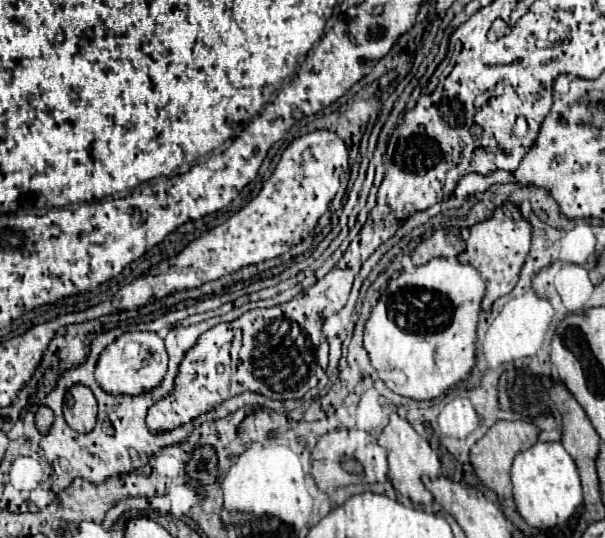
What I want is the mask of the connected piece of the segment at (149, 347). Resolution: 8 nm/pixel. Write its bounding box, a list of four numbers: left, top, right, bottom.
[96,331,168,395]

